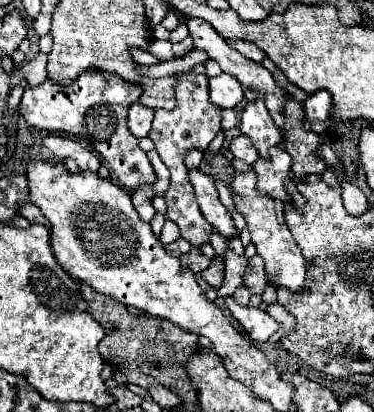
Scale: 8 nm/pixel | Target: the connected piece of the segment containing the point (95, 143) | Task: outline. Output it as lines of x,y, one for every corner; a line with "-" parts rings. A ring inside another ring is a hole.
91,69
79,75
79,79
63,91
53,89
53,83
49,79
37,87
27,85
21,97
19,113
25,117
27,125
33,129
43,129
49,133
63,133
75,139
87,137
87,143
113,169
119,183
127,189
137,189
143,183
155,181
155,173
145,151
139,147
137,137
131,135
125,123
127,111
131,103
139,99
139,95
141,95
139,85
129,83
121,79
119,75

